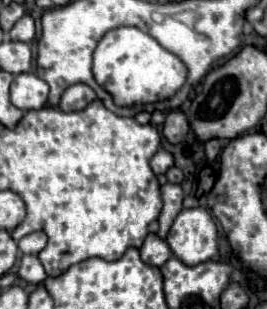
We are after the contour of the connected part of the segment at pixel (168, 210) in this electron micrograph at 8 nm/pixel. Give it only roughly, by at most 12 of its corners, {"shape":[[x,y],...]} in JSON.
{"shape":[[166,182],[160,186],[162,210],[158,236],[166,238],[182,210],[182,188]]}

